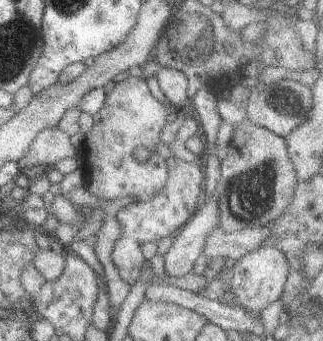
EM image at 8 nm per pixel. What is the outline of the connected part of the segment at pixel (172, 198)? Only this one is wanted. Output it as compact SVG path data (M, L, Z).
M170 156L165 163L167 164L167 179L164 186L148 200L137 200L119 208L115 215L120 226L120 238L115 240L109 257L116 267L118 276L130 286L138 278L145 262L140 253L140 244L157 243L165 236L174 235L196 210L198 191L203 187L204 169L201 162L188 162Z

